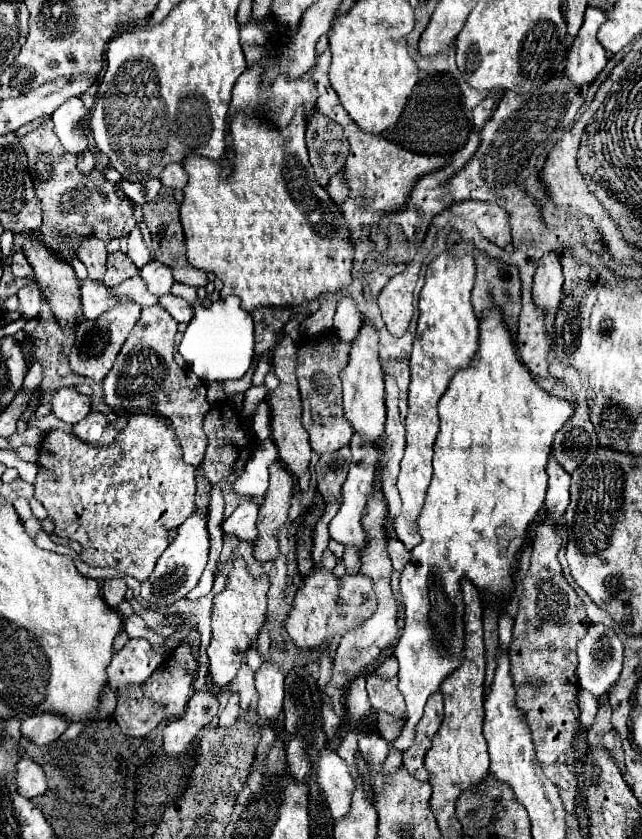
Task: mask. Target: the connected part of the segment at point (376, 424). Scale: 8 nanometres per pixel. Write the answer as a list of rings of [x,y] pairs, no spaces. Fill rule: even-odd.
[[[365,323],[351,345],[349,365],[341,371],[345,419],[351,423],[355,433],[367,435],[371,443],[377,443],[385,431],[385,387],[377,347],[379,347],[379,333],[369,323]]]

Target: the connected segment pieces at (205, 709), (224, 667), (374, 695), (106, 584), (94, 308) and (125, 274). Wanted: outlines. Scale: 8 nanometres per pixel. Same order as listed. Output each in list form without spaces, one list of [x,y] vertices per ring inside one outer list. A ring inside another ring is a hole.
[[[195,691],[193,699],[189,699],[185,713],[167,723],[165,727],[165,743],[163,743],[163,751],[167,755],[181,755],[183,751],[187,751],[189,743],[197,737],[197,733],[209,725],[217,713],[217,699],[213,693],[207,691]]]
[[[241,557],[233,559],[233,569],[229,573],[229,583],[223,593],[215,597],[213,609],[213,639],[207,649],[209,653],[209,675],[217,687],[225,687],[233,681],[239,667],[245,663],[247,649],[257,641],[265,621],[267,621],[267,591],[269,579],[263,575],[255,579]]]
[[[375,671],[367,675],[367,693],[369,693],[369,703],[375,711],[385,711],[401,721],[407,721],[407,711],[405,711],[405,699],[401,691],[397,689],[397,677],[391,679],[381,679]]]
[[[105,579],[101,583],[101,593],[103,593],[103,599],[107,601],[107,605],[111,609],[117,609],[117,605],[123,601],[125,597],[125,591],[127,591],[127,585],[123,579]]]
[[[85,279],[81,283],[81,297],[83,297],[83,315],[85,319],[99,319],[101,313],[109,311],[117,305],[117,299],[109,293],[109,289],[103,283],[91,283],[91,279]]]
[[[115,253],[115,255],[109,255],[107,257],[107,271],[105,271],[103,283],[107,287],[117,287],[123,281],[135,277],[137,273],[139,273],[139,269],[133,265],[133,261],[127,255]]]

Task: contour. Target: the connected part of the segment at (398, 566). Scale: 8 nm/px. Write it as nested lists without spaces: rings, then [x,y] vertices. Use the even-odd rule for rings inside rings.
[[[389,539],[389,555],[391,555],[391,561],[393,561],[393,567],[395,567],[395,571],[403,571],[405,569],[405,565],[409,563],[409,559],[411,559],[411,553],[403,547],[403,543],[401,541],[397,541],[397,539]]]

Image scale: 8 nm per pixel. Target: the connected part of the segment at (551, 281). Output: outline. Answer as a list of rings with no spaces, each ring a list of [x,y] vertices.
[[[547,253],[541,259],[539,271],[533,279],[533,303],[541,315],[555,315],[563,299],[563,275],[561,275],[561,257],[557,253]]]

